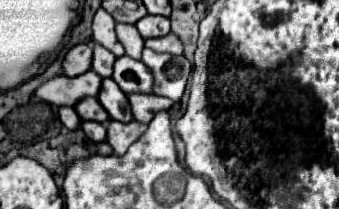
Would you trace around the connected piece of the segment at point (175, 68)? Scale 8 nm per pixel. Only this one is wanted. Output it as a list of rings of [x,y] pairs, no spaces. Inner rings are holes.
[[[144,49],[140,61],[152,71],[156,79],[152,93],[168,97],[172,101],[180,101],[186,81],[192,73],[192,63],[182,55],[154,53],[152,49]]]

